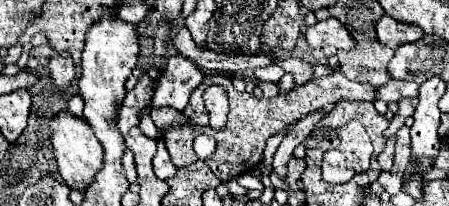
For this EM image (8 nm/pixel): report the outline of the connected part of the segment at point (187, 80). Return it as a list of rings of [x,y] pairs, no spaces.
[[[182,55],[168,57],[166,69],[154,91],[152,105],[154,107],[174,107],[182,111],[188,105],[190,93],[202,83],[204,77],[206,77],[206,69],[198,67],[194,61]]]

